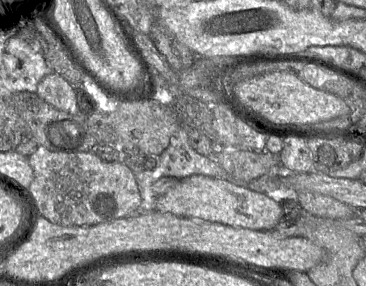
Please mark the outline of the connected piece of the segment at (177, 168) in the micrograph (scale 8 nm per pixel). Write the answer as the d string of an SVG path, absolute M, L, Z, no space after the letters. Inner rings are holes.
M179 122L167 147L157 155L156 166L151 170L134 173L134 175L142 200L144 190L148 190L151 183L161 177L182 179L191 175L204 175L236 183L219 164L191 149L185 142L183 126Z

